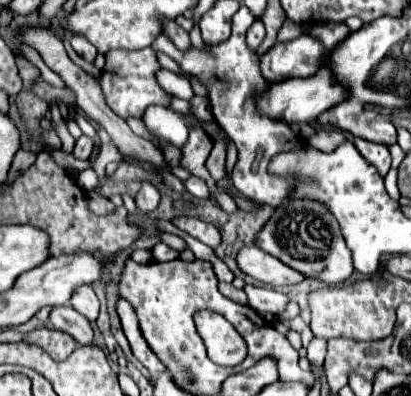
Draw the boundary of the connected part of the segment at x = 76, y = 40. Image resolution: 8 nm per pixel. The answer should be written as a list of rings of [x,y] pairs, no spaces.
[[[73,33],[73,35],[71,35],[71,45],[73,45],[73,49],[75,49],[75,51],[85,59],[85,61],[89,61],[89,63],[93,63],[93,61],[95,61],[97,49],[95,49],[89,41],[85,41],[85,37],[81,37],[81,35]]]

